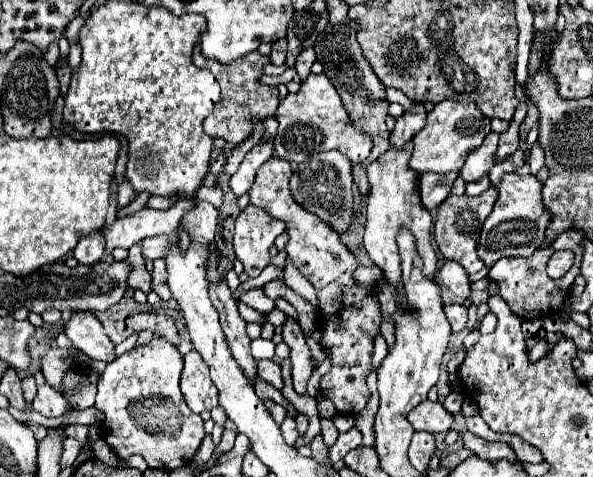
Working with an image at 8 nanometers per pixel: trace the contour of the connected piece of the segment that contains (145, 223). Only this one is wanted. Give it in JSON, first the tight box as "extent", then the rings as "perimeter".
{"extent":[103,200,191,250],"perimeter":[[[179,200],[171,208],[159,212],[151,208],[143,208],[137,214],[131,214],[123,220],[117,220],[113,226],[107,226],[103,230],[107,240],[107,250],[113,248],[131,248],[133,244],[141,242],[149,236],[161,236],[161,234],[173,234],[179,226],[181,216],[191,208],[191,202]]]}

